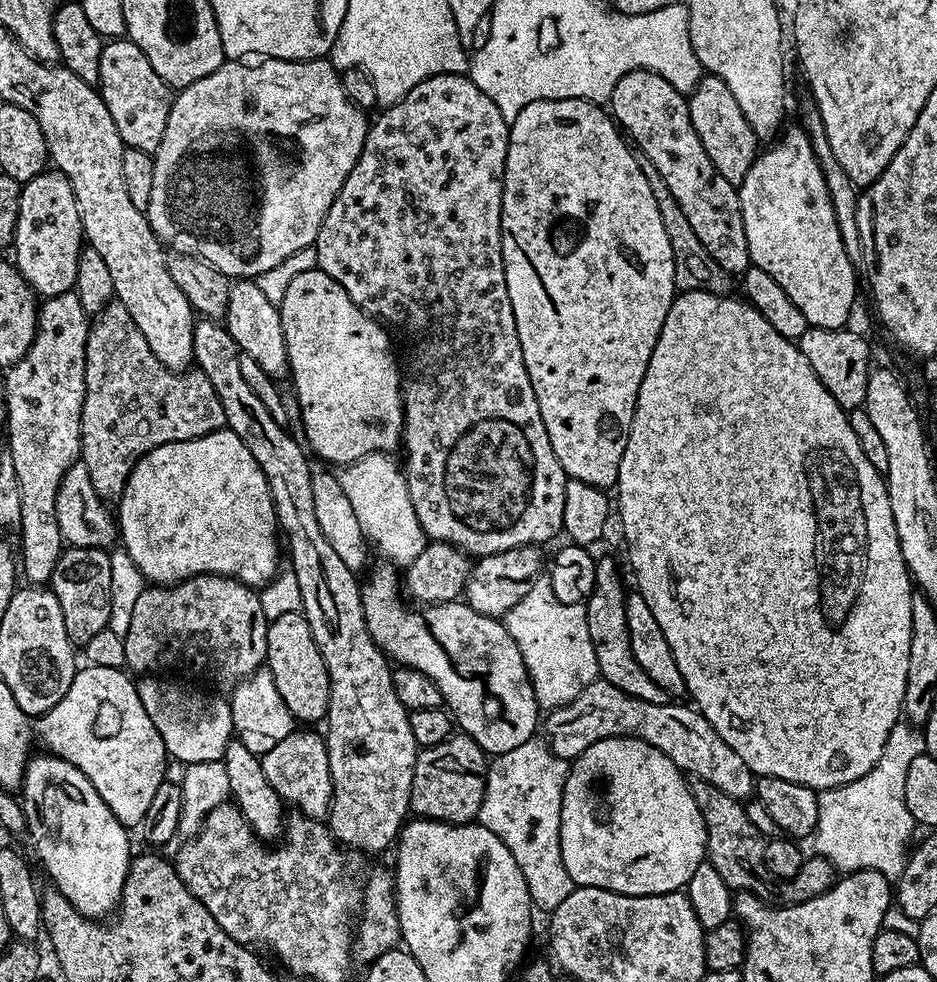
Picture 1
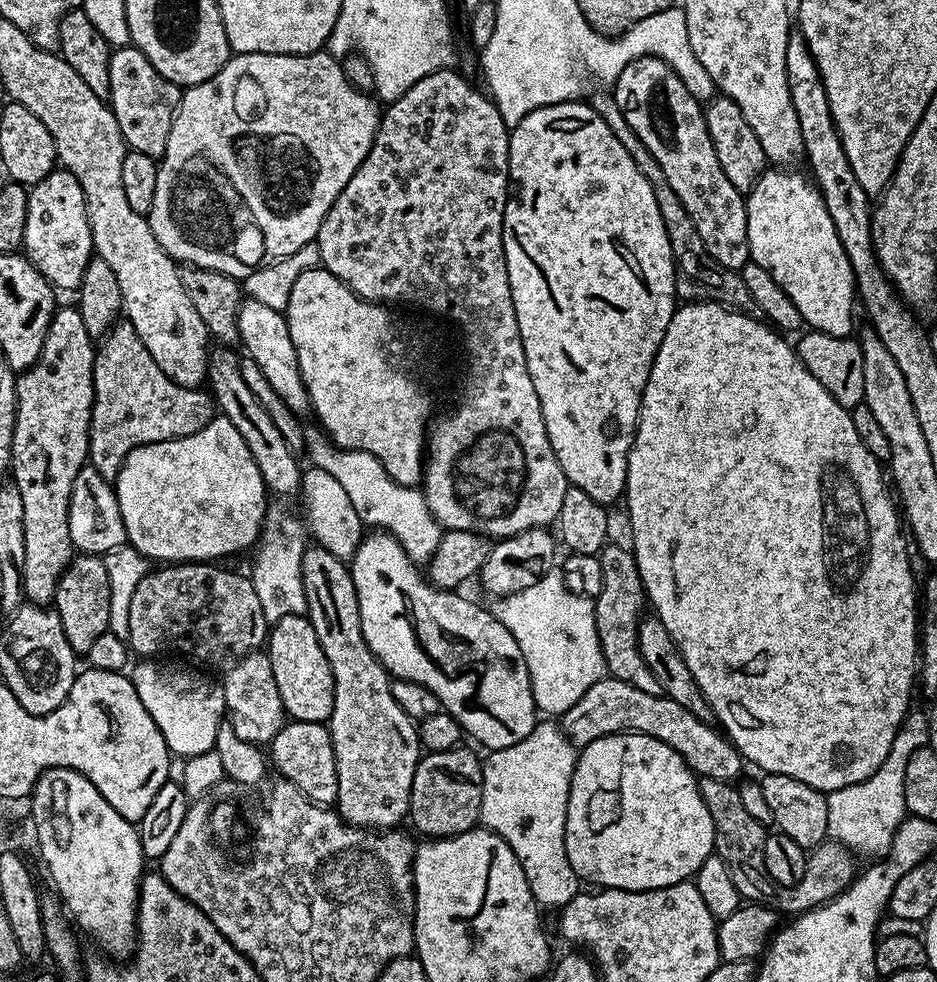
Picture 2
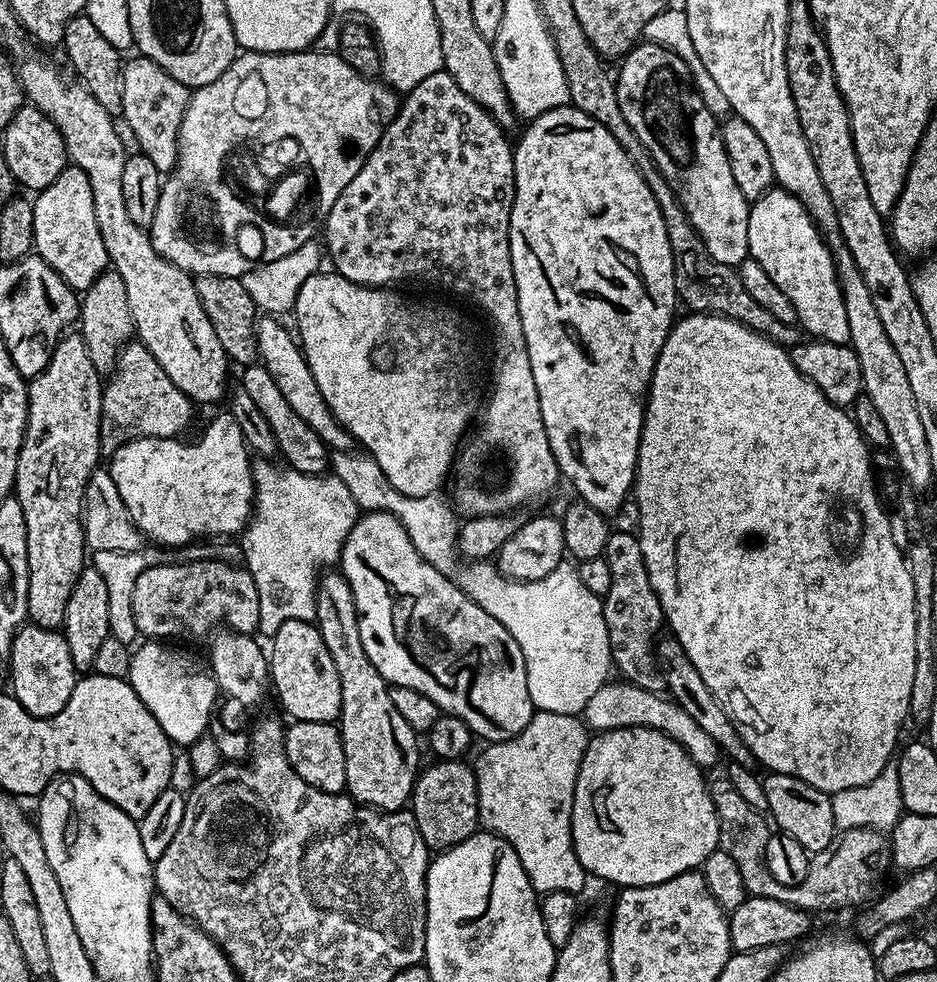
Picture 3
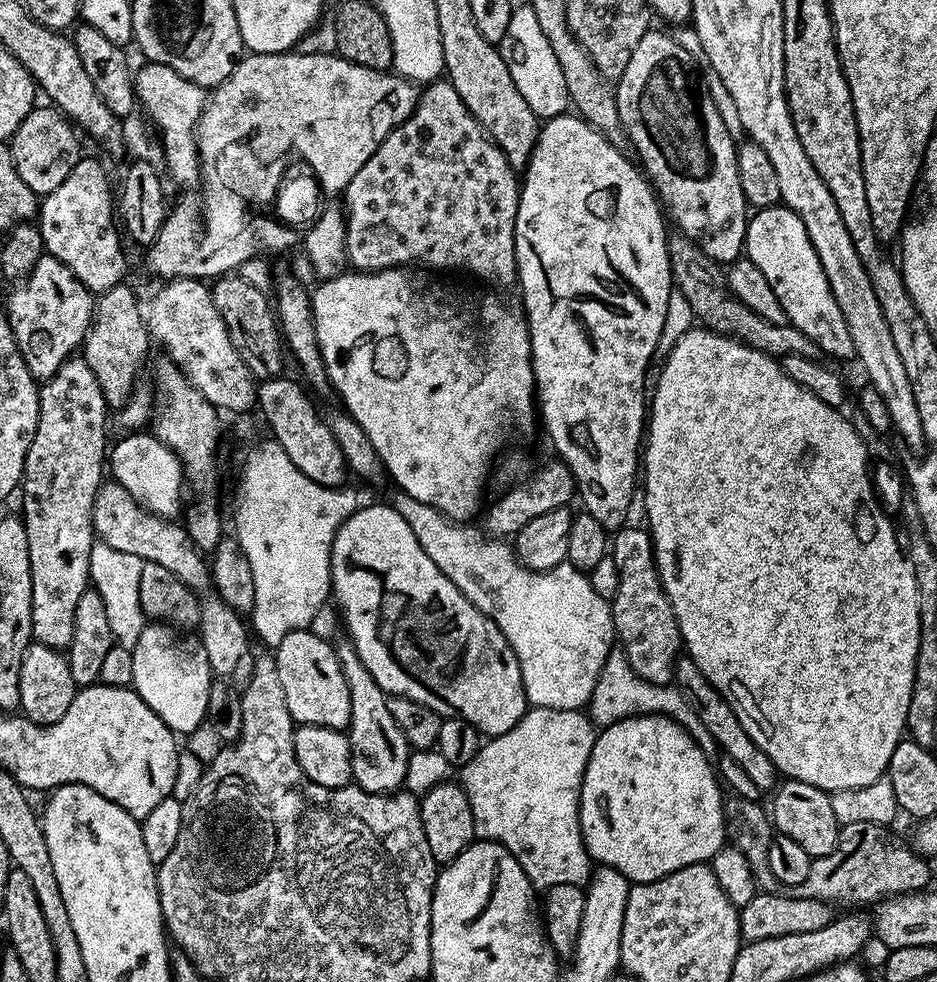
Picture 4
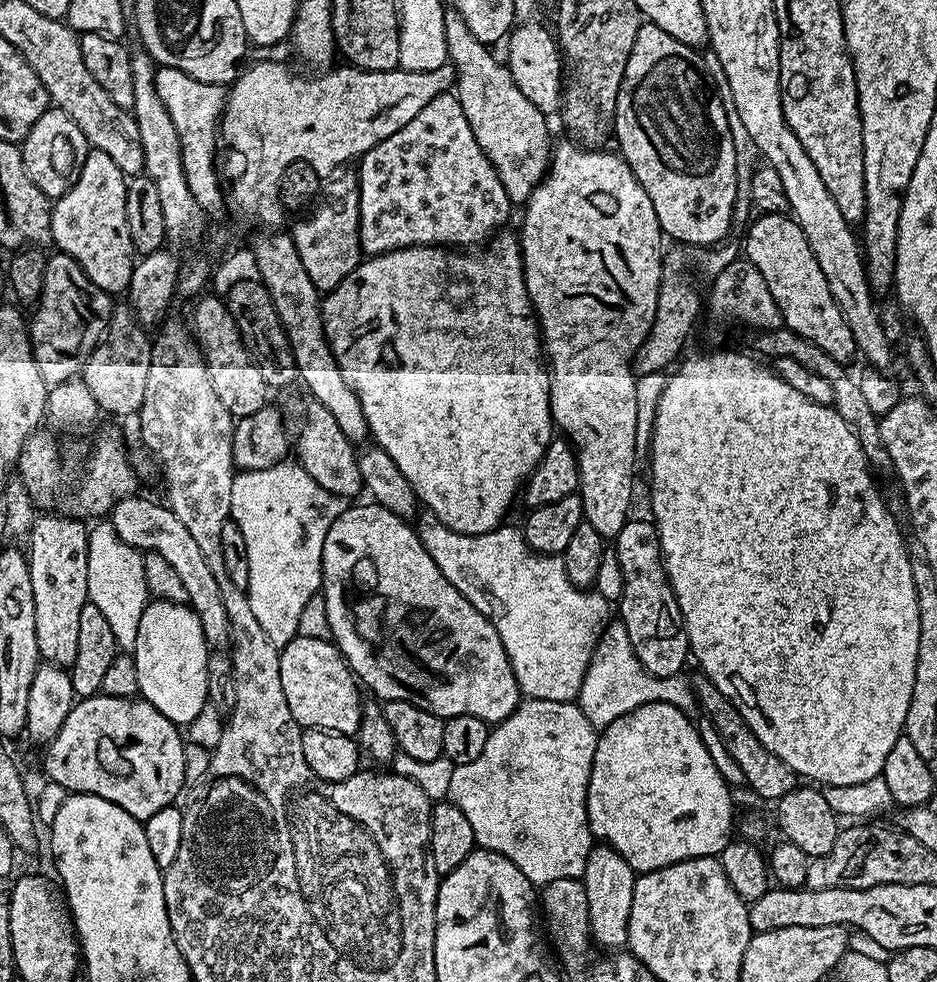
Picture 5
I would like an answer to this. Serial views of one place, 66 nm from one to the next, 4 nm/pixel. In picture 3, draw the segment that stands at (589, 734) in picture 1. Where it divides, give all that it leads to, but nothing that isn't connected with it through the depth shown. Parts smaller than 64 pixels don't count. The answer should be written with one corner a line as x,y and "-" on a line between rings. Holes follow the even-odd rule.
619,683
603,684
598,694
594,694
594,698
590,698
590,702
584,707
582,719
593,733
634,726
653,728
674,738
674,742
681,744
702,770
709,770
722,760
722,753
714,738
710,738
710,734
706,734
706,730
702,730
702,726
698,726
698,722
694,722
694,718
690,718
690,714
686,714
686,710
682,710
682,706
678,706
675,700
659,692
642,690
637,684

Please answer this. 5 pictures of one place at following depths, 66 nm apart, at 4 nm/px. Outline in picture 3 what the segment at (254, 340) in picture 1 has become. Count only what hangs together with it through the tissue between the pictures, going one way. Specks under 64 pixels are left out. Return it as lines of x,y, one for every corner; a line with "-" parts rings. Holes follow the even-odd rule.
264,314
256,322
256,350
259,363
269,372
270,378
277,383
290,408
312,430
332,452
346,452
353,447
352,435
338,422
338,418
326,406
326,398
322,398
322,390
318,390
318,382
314,382
314,374
310,374
310,366
304,357
304,349
300,347
297,337
284,324
279,324
277,317

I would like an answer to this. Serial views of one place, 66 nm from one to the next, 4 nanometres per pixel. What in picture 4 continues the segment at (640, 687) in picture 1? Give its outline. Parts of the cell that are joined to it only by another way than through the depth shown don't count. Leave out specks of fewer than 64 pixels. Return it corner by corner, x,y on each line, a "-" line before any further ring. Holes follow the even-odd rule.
625,526
610,540
610,555
618,566
618,594
610,601
616,627
616,640
622,645
630,666
646,682
671,685
674,680
674,665
682,650
682,641
674,610
668,596
660,585
656,569
656,555
647,527

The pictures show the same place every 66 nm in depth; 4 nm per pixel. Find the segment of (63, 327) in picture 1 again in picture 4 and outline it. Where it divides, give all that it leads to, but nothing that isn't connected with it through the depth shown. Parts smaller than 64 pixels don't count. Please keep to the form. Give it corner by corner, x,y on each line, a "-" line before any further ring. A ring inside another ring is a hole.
69,358
61,368
54,373
50,379
39,385
40,389
40,417
34,438
30,442
30,450
26,454
24,463
24,479
22,481
22,493
24,492
24,512
22,519
26,526
26,542
30,542
30,578
32,579
32,605
30,606
30,622
32,623
32,639
37,644
66,650
74,638
74,610
78,610
78,598
90,587
90,550
94,543
92,530
92,507
96,492
102,483
102,477
106,472
106,449
109,447
108,420
110,424
110,409
102,390
98,386
98,378
94,378
94,370
86,366
82,358

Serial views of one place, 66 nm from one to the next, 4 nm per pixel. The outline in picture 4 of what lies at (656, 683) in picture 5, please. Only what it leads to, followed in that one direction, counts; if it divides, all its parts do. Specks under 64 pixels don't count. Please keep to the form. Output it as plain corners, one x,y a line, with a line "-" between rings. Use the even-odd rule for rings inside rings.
613,650
606,658
602,666
602,674
598,674
598,682
594,682
594,692
586,708
590,721
598,728
608,727
635,712
668,716
676,724
681,724
687,733
698,742
699,748
708,759
713,759
717,755
718,749
710,735
710,730
707,730
706,726
699,721
698,714
694,713
687,697
684,697
675,685
646,682
646,678
639,676
630,666
623,651

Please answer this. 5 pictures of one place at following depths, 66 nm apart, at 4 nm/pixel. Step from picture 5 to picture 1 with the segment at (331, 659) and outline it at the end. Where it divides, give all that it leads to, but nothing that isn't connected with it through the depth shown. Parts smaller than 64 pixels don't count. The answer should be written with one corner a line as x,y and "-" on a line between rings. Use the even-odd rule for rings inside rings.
303,611
282,614
282,618
274,618
268,626
268,655
266,666
274,674
274,686
278,686
278,694
282,694
282,702
292,711
293,717
300,720
323,721
328,715
328,671
326,662
314,642
314,634
310,634
308,620

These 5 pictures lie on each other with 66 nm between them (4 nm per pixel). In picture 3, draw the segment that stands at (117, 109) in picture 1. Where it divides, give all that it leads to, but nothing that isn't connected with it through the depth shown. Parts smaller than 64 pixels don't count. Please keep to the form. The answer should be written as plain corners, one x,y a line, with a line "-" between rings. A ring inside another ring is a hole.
137,55
123,65
122,74
122,120
128,123
132,136
136,139
139,151
162,174
167,174
176,167
179,154
179,128
182,126
183,115
186,114
190,90
178,78
166,74
162,66
158,66
150,58

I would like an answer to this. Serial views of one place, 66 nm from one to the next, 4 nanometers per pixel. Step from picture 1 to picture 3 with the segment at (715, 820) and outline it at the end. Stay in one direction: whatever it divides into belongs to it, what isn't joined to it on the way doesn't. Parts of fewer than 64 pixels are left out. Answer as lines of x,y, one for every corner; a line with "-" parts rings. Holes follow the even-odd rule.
727,778
716,781
713,779
709,783
708,793
718,814
719,851
734,858
750,896
778,898
778,902
786,902
786,906
801,908
809,914
832,912
835,908
848,908
851,904
863,905
873,895
871,892
875,890
876,883
887,874
888,868
893,867
890,840
883,831
874,828
846,828
830,842
830,846
826,846
826,850
811,853
808,873
802,882
786,886
778,882
766,866
764,855
769,833
760,828
752,832
754,813
752,807
742,798
742,794
734,790

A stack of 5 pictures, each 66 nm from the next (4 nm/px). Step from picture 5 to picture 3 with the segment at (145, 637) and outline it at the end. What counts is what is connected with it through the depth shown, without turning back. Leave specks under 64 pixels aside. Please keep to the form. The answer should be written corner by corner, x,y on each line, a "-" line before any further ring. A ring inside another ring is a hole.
145,639
143,643
144,645
140,649
137,647
132,653
130,670
126,677
127,682
134,690
134,694
138,694
138,698
146,706
146,710
150,710
150,714
154,714
158,726
162,726
162,730
166,733
168,739
172,741
173,745
190,745
194,741
199,740
208,731
212,707
215,706
218,699
216,680
203,663
200,665
190,653
183,652
180,649
183,647
149,639

